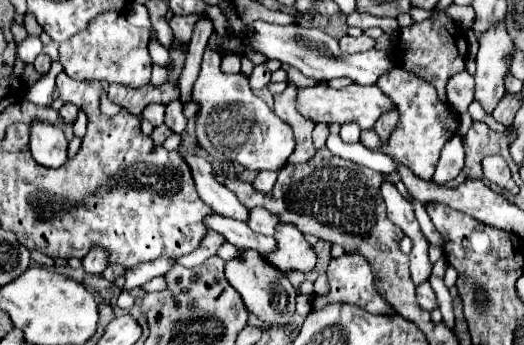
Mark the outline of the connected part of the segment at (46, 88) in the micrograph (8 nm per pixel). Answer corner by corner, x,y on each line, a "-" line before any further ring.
52,62
50,72
34,86
34,100
32,100
34,104
44,104
44,106
48,106
48,104
54,102
54,90
56,90
54,78
56,78
58,72
62,72
60,64
58,64
58,62

